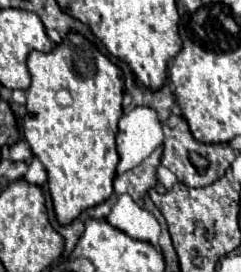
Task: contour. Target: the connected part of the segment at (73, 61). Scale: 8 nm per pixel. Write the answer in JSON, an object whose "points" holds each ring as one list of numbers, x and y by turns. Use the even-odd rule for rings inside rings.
{"points":[[69,33,63,39,63,43,49,53,39,53,39,51,29,53,27,67,33,81,27,89,27,105,25,105,27,113,23,117,23,135,33,155,41,161,41,165,47,171,47,185,51,191,51,201,59,225,69,225,69,221,79,217,79,213,101,205,113,193,115,167,119,163,119,155,115,149,115,135,117,135,117,123,123,115,121,107,123,83,119,77,119,69,77,33],[59,89,67,89,71,93,73,103,69,107,61,107,55,101]]}

